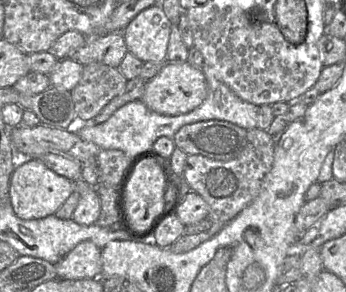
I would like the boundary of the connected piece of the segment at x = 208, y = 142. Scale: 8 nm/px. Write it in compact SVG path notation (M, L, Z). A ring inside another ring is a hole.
M224 120L199 121L182 126L174 135L175 146L188 155L231 160L246 144L247 130Z

